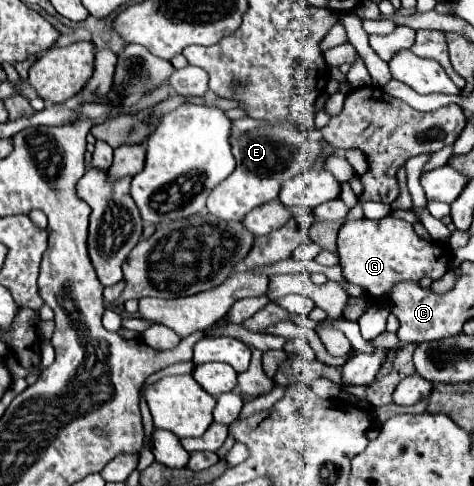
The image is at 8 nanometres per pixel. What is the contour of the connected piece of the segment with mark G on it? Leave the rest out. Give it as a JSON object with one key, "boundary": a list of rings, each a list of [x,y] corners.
{"boundary":[[[392,215],[380,221],[346,221],[338,233],[338,257],[344,279],[364,287],[370,297],[382,303],[388,301],[394,281],[420,281],[426,275],[430,275],[430,279],[440,279],[450,265],[448,247],[418,237],[408,221]]]}

